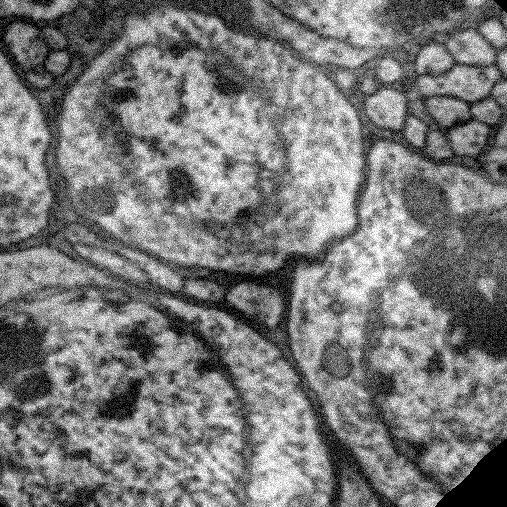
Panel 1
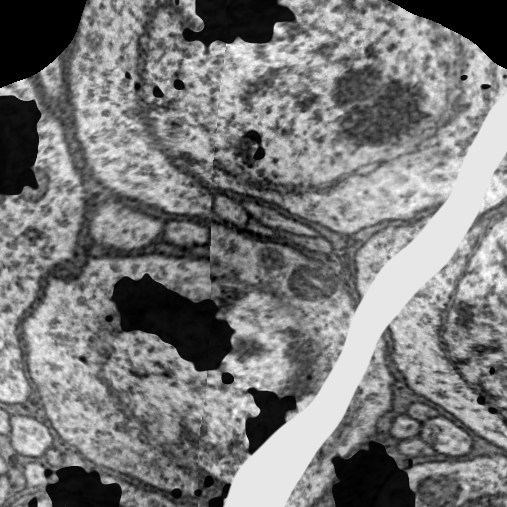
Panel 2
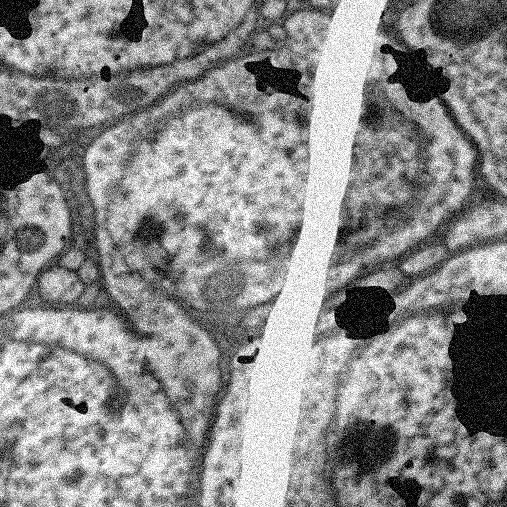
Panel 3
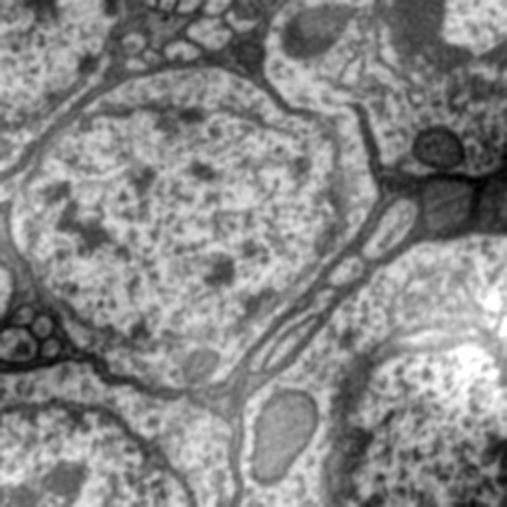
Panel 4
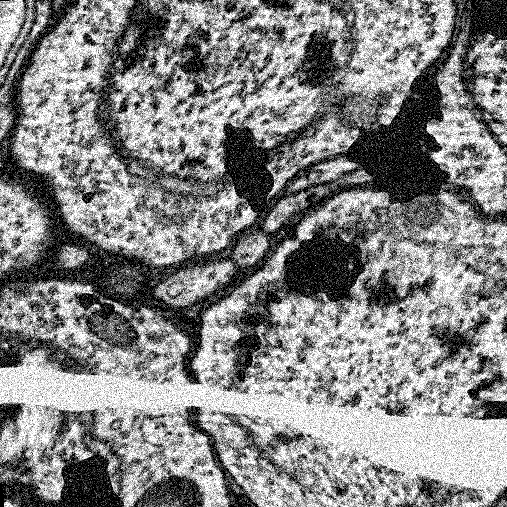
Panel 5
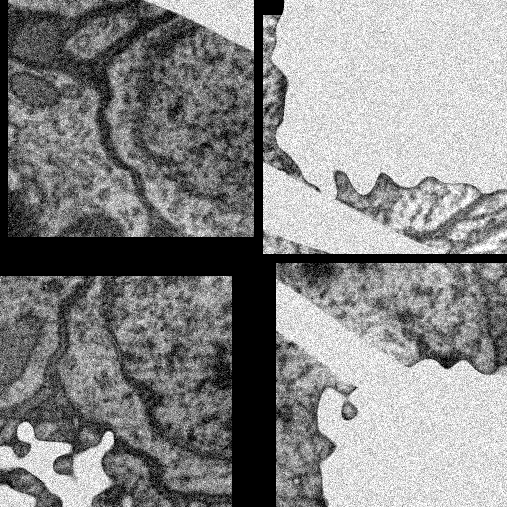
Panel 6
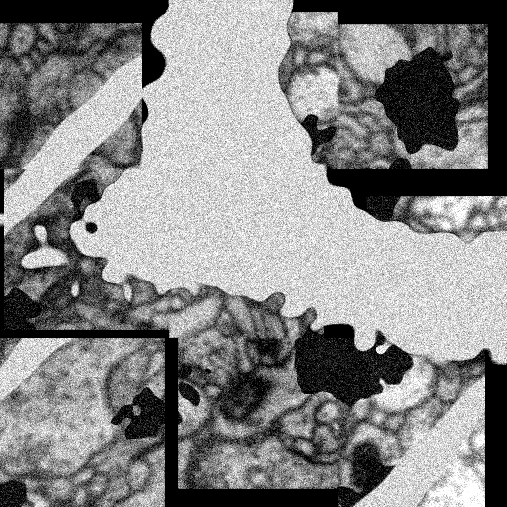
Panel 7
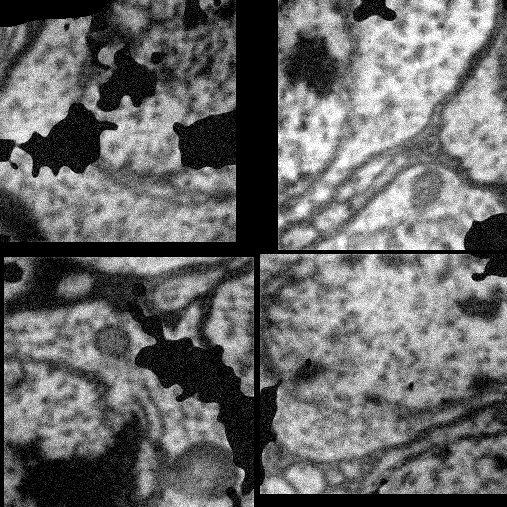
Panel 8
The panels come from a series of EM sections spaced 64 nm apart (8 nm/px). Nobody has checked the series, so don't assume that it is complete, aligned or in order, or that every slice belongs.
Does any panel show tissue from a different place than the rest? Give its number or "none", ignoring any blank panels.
7

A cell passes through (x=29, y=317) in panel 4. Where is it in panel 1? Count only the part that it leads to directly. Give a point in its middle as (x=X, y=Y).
(x=56, y=39)

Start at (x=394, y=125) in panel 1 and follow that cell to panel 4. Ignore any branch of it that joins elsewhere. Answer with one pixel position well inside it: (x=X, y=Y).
(x=178, y=50)

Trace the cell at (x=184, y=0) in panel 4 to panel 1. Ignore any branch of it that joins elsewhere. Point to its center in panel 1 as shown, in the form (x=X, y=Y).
(x=447, y=110)

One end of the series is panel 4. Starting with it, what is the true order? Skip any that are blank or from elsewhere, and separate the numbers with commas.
4, 6, 5, 8, 3, 2, 1

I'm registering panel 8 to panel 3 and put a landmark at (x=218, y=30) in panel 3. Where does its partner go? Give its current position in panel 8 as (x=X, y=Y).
(x=402, y=472)

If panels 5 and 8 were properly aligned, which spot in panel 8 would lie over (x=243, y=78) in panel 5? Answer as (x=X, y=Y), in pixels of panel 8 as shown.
(x=213, y=88)

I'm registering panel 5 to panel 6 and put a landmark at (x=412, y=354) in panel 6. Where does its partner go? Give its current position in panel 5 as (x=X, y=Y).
(x=452, y=378)

